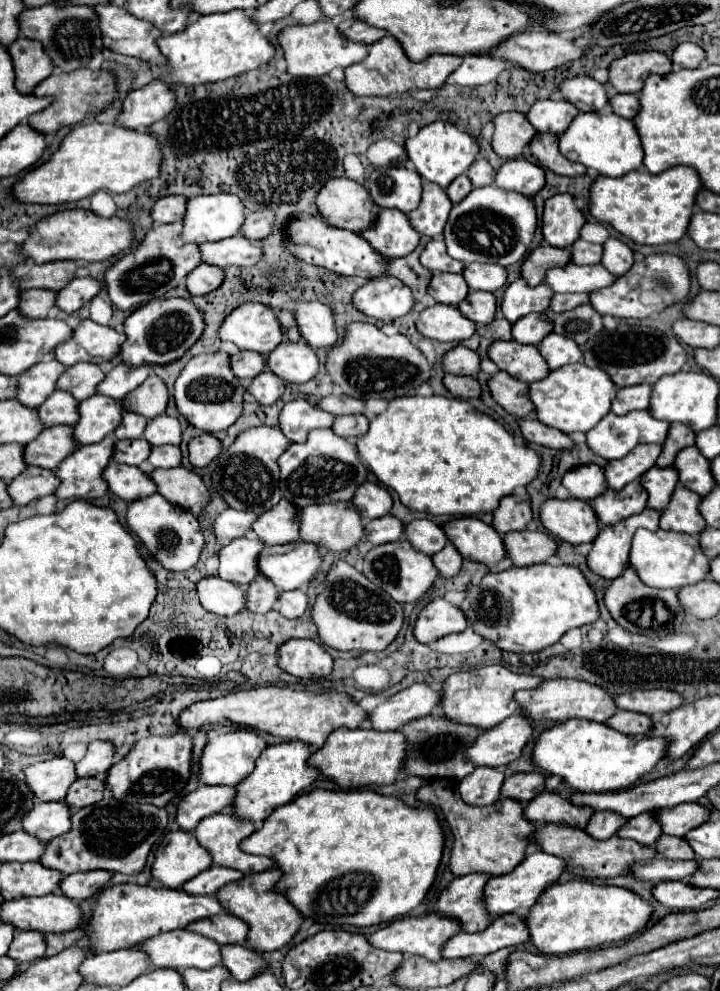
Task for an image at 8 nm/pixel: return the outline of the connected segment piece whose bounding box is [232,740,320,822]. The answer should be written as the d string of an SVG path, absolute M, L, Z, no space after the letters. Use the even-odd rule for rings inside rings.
M298 740L268 746L256 760L254 772L236 786L238 794L232 804L234 806L232 814L238 818L262 822L264 818L268 818L268 814L272 814L274 808L288 804L300 790L312 786L320 778L320 770L316 770L314 766L308 764L310 756L312 756L310 746L306 742L298 742Z

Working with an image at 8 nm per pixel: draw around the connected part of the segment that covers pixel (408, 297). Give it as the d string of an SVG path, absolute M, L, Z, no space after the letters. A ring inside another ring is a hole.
M378 276L354 292L352 304L370 318L388 316L394 320L404 316L414 306L414 298L410 288L400 280L392 276Z

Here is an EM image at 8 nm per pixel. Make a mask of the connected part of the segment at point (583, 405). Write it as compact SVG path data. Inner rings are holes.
M582 362L568 364L564 368L552 370L546 378L530 384L530 398L536 406L536 418L564 434L570 432L588 432L592 430L608 412L610 402L616 396L616 386L610 376L600 368L588 368Z

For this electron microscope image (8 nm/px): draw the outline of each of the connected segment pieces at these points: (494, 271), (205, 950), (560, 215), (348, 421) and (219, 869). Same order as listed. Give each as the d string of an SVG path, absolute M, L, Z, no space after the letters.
M480 262L466 264L462 276L470 290L496 292L506 282L506 270L496 264L480 264Z
M172 930L140 944L156 968L210 970L222 964L220 944L192 930Z
M556 194L544 202L542 214L542 238L546 242L562 242L550 246L572 246L578 238L578 232L584 224L582 212L574 206L574 198L570 194Z
M350 414L350 416L336 416L336 422L332 424L332 432L342 438L356 438L368 430L368 418L364 414Z
M214 864L208 870L194 876L192 880L188 880L184 884L184 890L188 894L216 894L224 884L238 882L240 878L244 878L244 874L240 874L240 870L228 870L226 866Z

